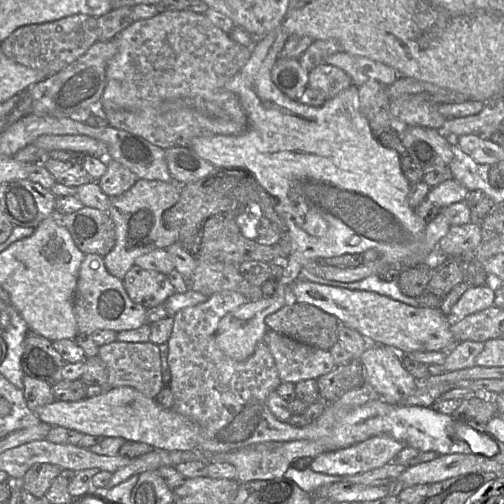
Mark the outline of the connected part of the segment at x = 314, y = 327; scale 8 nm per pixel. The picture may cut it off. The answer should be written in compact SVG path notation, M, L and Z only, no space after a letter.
M294 300L265 318L268 329L323 350L330 350L338 341L338 321L312 304Z

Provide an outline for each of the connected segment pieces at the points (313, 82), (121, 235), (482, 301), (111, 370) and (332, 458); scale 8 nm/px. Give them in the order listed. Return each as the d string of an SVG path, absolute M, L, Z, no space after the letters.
M320 64L309 72L308 87L322 91L326 99L336 96L351 85L350 76L330 64Z
M139 178L123 194L110 197L108 214L115 225L116 242L103 259L111 275L123 280L128 270L135 264L136 258L154 249L165 249L178 242L178 232L166 228L162 218L164 212L180 199L181 185L176 181L165 182Z
M495 283L471 287L453 305L450 318L460 320L494 305Z
M114 341L100 346L97 354L108 370L109 388L128 386L140 391L148 398L155 399L164 387L161 371L159 346L152 342L120 342Z
M374 436L344 449L322 453L312 459L310 468L317 473L349 477L393 462L406 446L389 436Z

